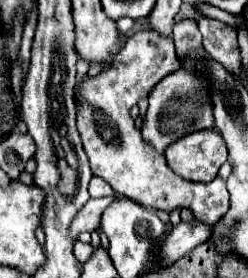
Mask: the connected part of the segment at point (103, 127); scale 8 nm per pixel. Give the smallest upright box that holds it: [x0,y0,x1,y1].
[75,30,229,224]

